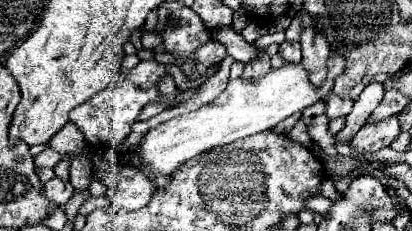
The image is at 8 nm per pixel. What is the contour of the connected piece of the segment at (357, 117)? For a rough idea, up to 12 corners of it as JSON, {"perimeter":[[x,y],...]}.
{"perimeter":[[371,80],[355,100],[347,126],[337,134],[349,142],[375,106],[385,88]]}

